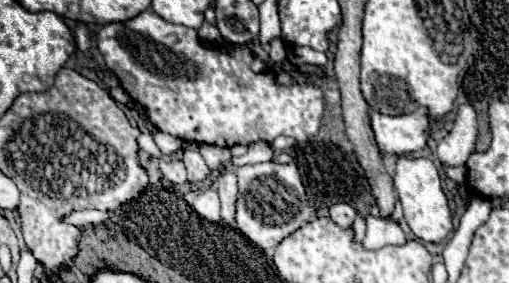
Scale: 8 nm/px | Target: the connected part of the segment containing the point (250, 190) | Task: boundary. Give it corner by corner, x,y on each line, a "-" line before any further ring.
264,162
254,166
240,166
236,176
240,188
236,200
236,226
250,242
262,242
264,250
278,246
286,236
316,216
316,208
306,196
296,162

